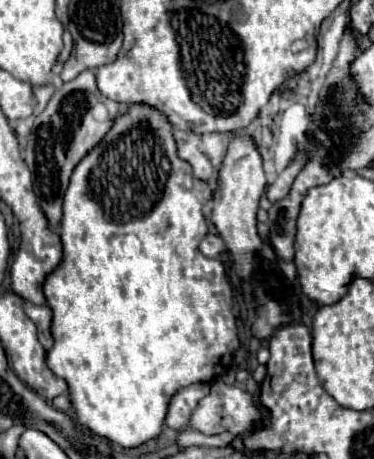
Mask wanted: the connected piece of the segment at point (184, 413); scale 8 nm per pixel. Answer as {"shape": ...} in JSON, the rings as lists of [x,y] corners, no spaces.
{"shape":[[[192,384],[180,392],[176,392],[168,406],[166,426],[180,432],[188,428],[188,418],[192,418],[192,410],[200,404],[200,398],[210,394],[210,384]]]}

